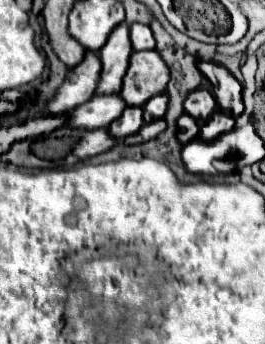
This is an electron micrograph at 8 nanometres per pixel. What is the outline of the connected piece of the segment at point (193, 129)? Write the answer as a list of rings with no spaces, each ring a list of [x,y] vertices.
[[[183,114],[179,120],[177,120],[177,140],[181,144],[185,144],[187,140],[195,140],[195,136],[199,134],[199,124],[195,120],[191,120],[189,114]]]

